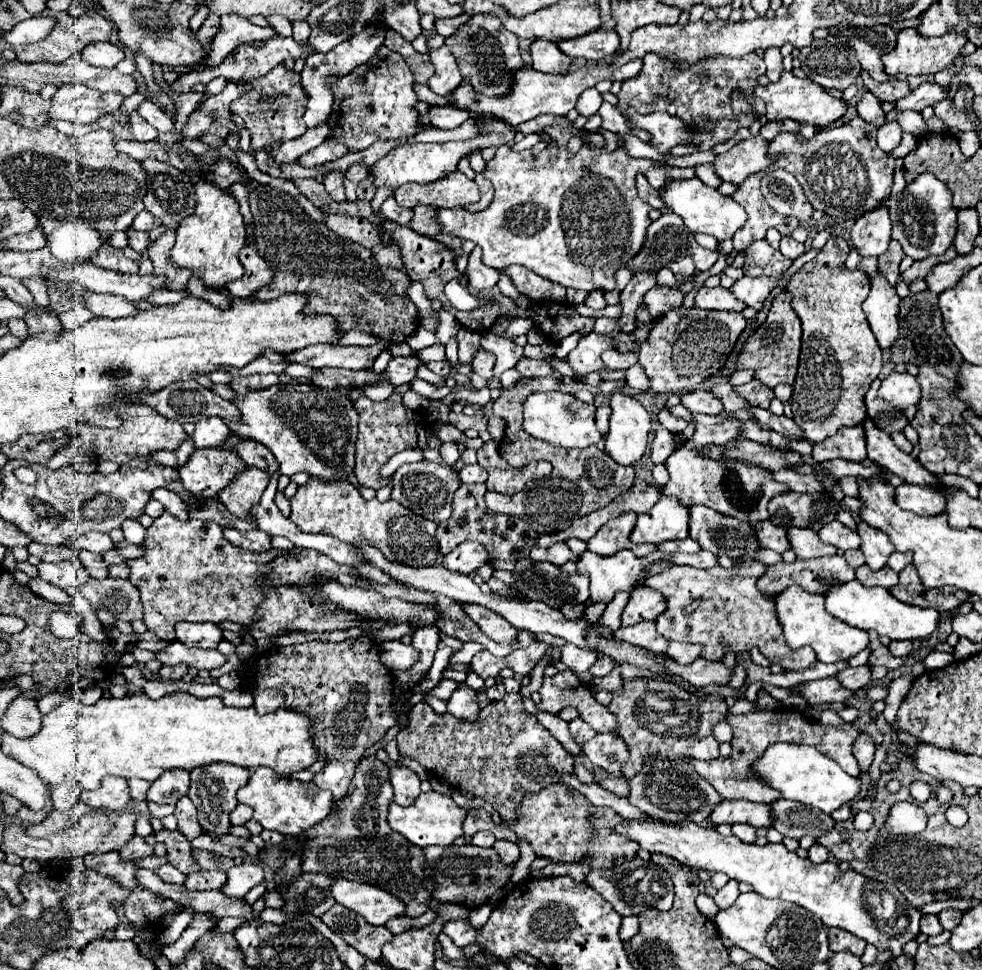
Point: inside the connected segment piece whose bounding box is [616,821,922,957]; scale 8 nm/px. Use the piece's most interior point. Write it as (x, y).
(879, 914)

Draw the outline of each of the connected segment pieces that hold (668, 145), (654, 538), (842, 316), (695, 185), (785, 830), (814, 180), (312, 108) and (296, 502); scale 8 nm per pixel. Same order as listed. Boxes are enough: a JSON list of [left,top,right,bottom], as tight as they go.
[[628,109,690,153],[630,495,688,545],[786,235,882,441],[662,177,746,241],[772,799,836,839],[770,117,894,221],[302,27,386,127],[290,477,440,567]]

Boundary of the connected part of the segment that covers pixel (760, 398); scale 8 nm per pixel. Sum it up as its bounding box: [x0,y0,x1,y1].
[736,379,774,409]

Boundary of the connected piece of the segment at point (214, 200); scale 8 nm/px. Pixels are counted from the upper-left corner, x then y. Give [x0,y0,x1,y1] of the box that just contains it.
[170,179,246,291]

